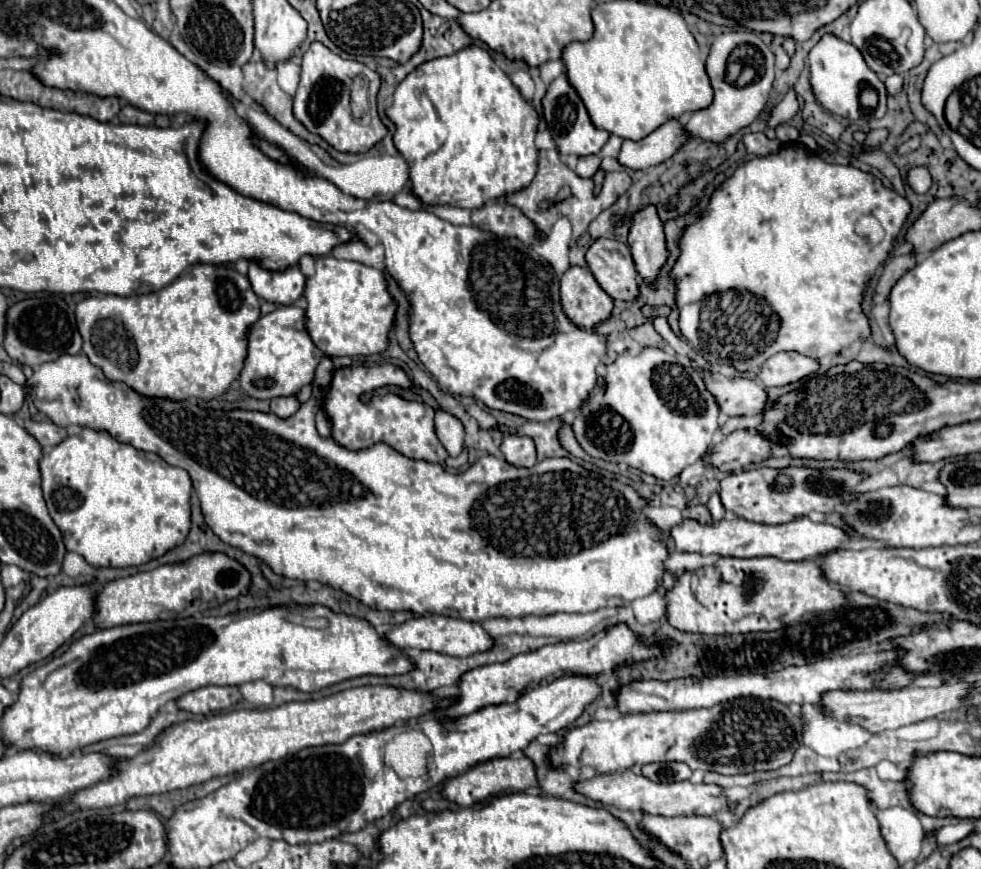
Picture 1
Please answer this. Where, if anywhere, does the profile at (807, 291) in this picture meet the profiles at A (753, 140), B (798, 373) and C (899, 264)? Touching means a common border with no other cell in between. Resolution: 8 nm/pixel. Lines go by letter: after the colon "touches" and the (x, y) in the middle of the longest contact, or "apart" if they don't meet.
A: touches (770, 154)
B: touches (788, 351)
C: touches (881, 270)

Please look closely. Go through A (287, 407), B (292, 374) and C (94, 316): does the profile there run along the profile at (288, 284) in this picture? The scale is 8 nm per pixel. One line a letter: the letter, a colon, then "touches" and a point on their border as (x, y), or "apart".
A: apart
B: touches (290, 303)
C: touches (251, 287)

